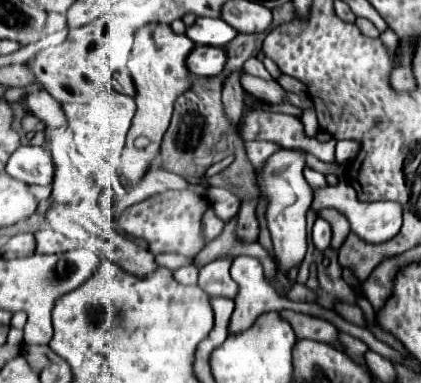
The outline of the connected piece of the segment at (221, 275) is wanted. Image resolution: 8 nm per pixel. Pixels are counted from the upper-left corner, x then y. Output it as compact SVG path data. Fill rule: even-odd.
M223 255L205 267L199 269L199 287L207 291L209 295L225 295L225 297L235 297L237 285L229 277L229 267L231 267L233 255Z

